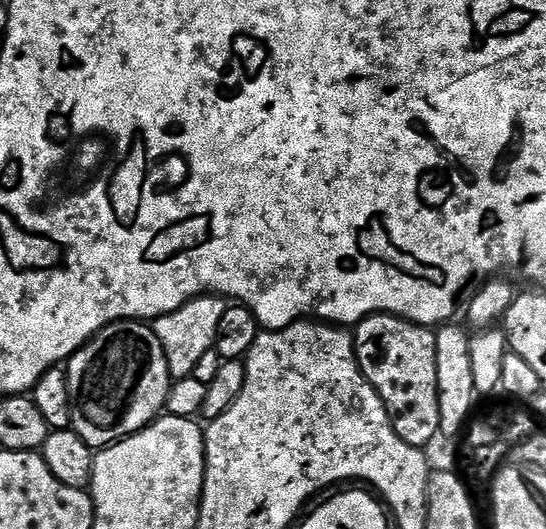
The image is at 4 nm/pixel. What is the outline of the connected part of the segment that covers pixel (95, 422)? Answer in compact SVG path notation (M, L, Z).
M120 320L99 329L74 356L69 357L65 376L69 387L72 431L77 432L79 438L83 438L83 442L87 442L94 450L108 448L118 440L126 440L165 412L171 377L159 338L148 323Z

